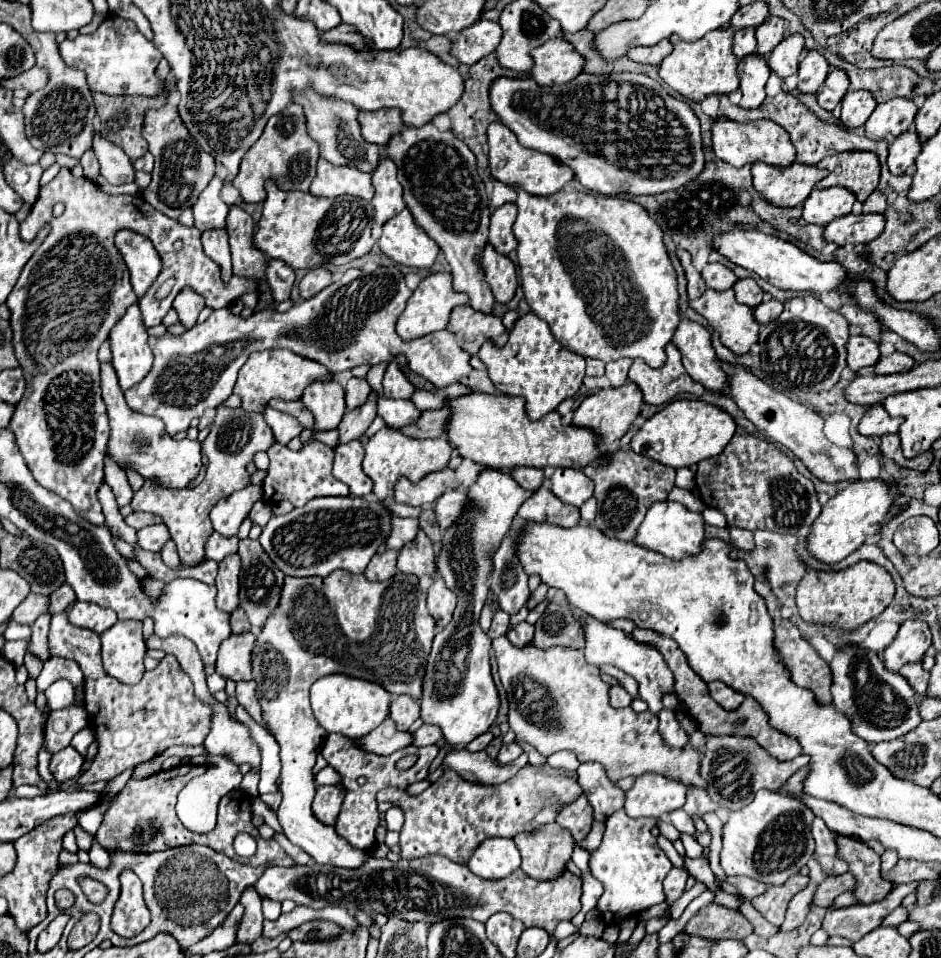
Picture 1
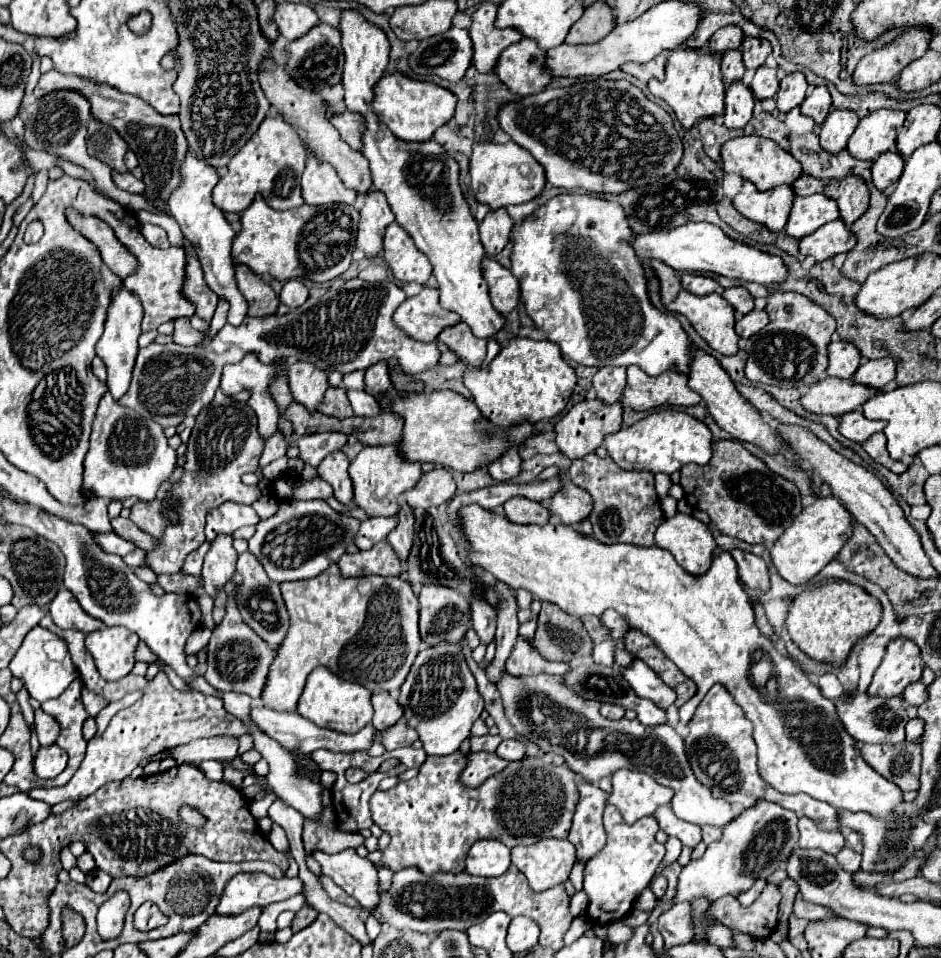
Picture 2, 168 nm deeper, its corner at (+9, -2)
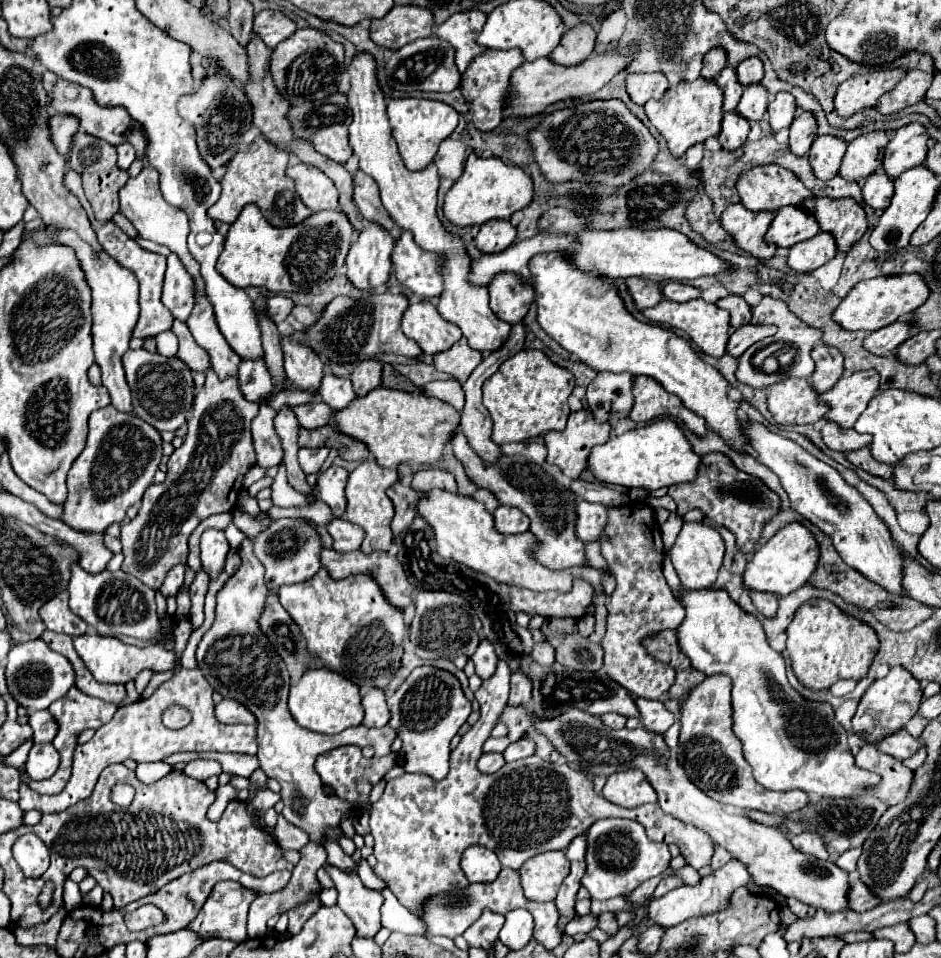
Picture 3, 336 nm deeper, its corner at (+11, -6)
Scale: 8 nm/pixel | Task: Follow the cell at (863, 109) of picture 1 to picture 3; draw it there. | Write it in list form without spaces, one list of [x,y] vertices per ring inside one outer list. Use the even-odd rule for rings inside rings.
[[[818,136],[808,152],[808,162],[818,180],[830,180],[838,174],[846,142],[836,136]]]

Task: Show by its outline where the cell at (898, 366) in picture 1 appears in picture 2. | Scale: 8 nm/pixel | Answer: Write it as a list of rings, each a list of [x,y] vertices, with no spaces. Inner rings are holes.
[[[892,358],[868,360],[854,374],[854,382],[874,386],[874,388],[884,388],[894,378],[896,378],[896,362]]]

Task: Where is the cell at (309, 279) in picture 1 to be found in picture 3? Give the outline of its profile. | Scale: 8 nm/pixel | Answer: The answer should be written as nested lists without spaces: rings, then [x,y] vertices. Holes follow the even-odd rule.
[[[282,294],[270,296],[270,298],[266,300],[266,304],[264,304],[266,314],[268,314],[270,320],[274,320],[276,324],[280,324],[280,322],[286,320],[286,316],[288,316],[290,310],[292,310],[292,306],[294,306],[294,302],[292,302],[290,298],[282,296]]]

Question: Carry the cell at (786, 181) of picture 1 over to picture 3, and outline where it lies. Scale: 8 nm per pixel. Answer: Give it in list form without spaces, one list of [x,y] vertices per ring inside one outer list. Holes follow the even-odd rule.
[[[732,204],[726,208],[726,212],[722,212],[720,224],[740,250],[748,252],[754,258],[768,260],[776,254],[774,244],[762,242],[762,234],[766,234],[770,220],[774,220],[774,216],[770,216],[768,212],[746,212],[742,204]]]

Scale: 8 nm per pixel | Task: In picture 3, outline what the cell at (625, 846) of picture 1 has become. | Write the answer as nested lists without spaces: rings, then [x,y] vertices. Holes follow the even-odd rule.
[[[604,818],[594,822],[586,832],[586,874],[582,886],[594,900],[624,896],[648,878],[670,868],[670,860],[672,856],[668,846],[650,840],[642,824],[624,818]]]

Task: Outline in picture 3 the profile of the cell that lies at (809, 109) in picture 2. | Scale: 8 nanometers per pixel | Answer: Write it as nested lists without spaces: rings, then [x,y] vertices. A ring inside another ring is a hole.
[[[800,112],[790,126],[788,148],[796,156],[804,156],[816,138],[816,120],[810,112]]]

